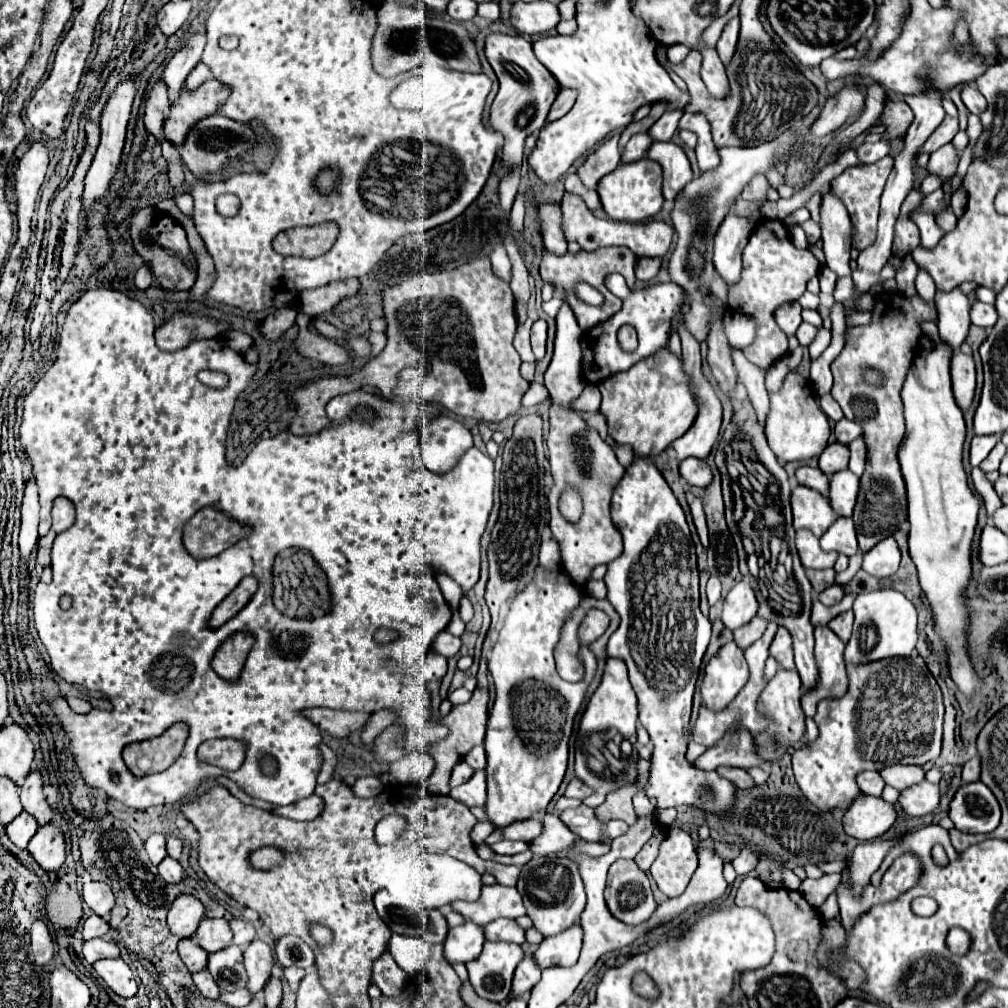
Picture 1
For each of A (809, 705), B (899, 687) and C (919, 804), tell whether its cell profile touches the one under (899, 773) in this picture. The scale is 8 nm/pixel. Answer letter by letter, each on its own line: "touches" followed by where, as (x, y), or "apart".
A: apart
B: touches (901, 763)
C: touches (912, 785)

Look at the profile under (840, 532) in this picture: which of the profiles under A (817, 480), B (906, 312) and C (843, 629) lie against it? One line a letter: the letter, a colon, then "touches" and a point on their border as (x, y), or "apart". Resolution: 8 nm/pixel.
A: apart
B: touches (855, 533)
C: apart

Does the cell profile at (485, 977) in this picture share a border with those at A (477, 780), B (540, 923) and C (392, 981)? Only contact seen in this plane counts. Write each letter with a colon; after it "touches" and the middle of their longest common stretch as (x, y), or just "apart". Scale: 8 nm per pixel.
A: apart
B: apart
C: apart

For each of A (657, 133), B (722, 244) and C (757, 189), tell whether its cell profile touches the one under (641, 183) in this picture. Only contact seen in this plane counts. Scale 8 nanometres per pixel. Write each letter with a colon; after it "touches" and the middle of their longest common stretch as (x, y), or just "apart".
A: apart
B: apart
C: apart

